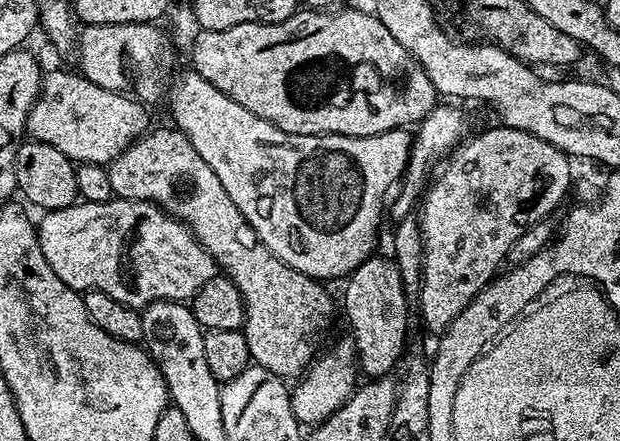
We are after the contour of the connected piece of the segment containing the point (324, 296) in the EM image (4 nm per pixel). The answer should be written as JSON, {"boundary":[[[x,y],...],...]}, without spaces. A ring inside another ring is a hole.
{"boundary":[[[176,128],[168,129],[150,129],[132,142],[116,160],[108,163],[114,195],[140,202],[153,202],[166,210],[171,217],[178,218],[192,232],[199,245],[216,260],[226,278],[233,281],[235,288],[242,294],[242,303],[245,306],[243,333],[250,359],[256,365],[267,368],[267,372],[275,372],[280,378],[296,379],[309,369],[322,349],[321,341],[333,322],[332,296],[321,287],[324,285],[318,279],[283,264],[279,256],[275,256],[258,240],[243,212],[235,208],[235,200],[227,196],[227,188],[223,188],[219,176],[211,172],[211,164],[207,164],[207,160],[203,160],[203,156],[199,156],[199,152],[191,148],[191,140],[187,140],[185,134]]]}

